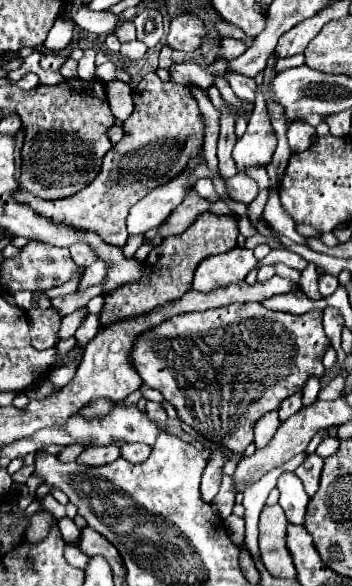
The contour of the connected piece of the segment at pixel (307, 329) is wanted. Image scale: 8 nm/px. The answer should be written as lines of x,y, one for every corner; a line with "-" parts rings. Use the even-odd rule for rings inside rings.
234,303
220,309
208,309
204,313
178,315
142,333
136,339
132,363
142,381
152,389
158,389
176,409
180,421
196,429
204,439
242,455
248,443
252,443
252,429
262,415
278,411
280,403
302,391
310,377
324,377
326,369
322,365
322,357
330,345
332,343
322,329
320,309
304,315
292,315
270,311
262,303

